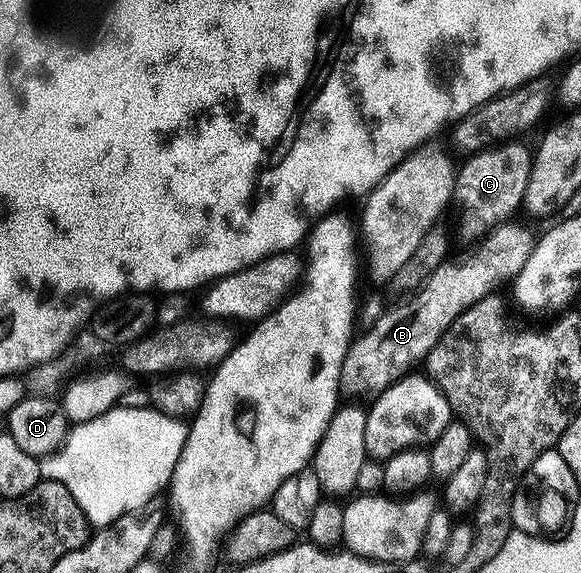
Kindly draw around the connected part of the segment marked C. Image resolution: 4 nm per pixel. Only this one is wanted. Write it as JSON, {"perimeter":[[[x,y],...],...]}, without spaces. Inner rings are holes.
{"perimeter":[[[510,138],[505,142],[498,142],[495,148],[483,146],[477,152],[467,155],[466,161],[461,161],[454,177],[454,200],[462,206],[462,224],[466,227],[466,232],[470,238],[478,238],[487,230],[495,228],[497,224],[505,223],[511,219],[510,216],[517,208],[523,207],[528,182],[532,174],[532,162],[534,154],[531,145],[521,144],[522,140]]]}

